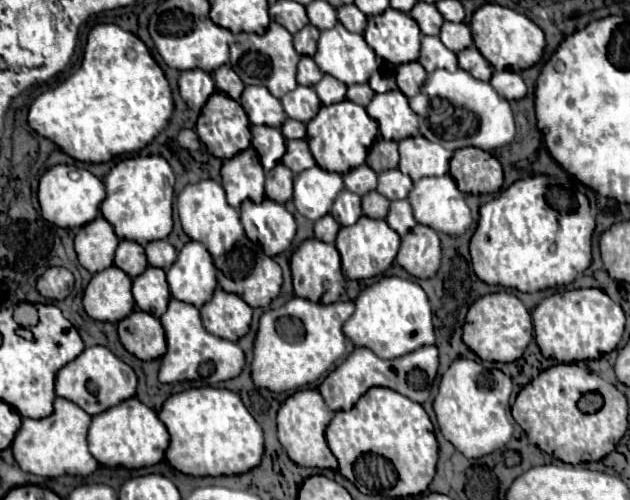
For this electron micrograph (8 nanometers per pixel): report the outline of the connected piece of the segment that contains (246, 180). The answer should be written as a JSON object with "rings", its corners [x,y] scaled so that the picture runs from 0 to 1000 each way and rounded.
{"rings":[[[400,294],[356,322],[352,374],[362,406],[375,418],[387,398],[400,398],[406,406],[419,398],[419,338],[413,334],[413,318]]]}

